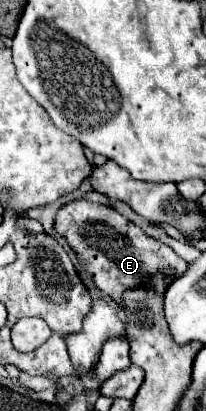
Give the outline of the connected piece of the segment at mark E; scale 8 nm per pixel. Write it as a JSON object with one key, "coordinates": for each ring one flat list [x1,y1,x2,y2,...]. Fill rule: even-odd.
{"coordinates":[[82,199,70,201,56,213,56,231,60,235,66,235,70,231,70,247,84,257,88,273,94,277,96,287,112,297,120,307,124,307,124,293,136,287,152,287,156,293,164,295,170,283,182,277,190,267,182,257,174,253,172,247,146,235,138,225,134,225,108,205],[162,271,172,273,164,275]]}

